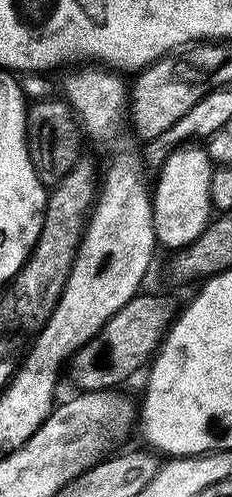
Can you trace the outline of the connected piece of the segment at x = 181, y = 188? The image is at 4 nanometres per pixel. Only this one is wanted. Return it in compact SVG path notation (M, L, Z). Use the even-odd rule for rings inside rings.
M182 146L172 152L169 161L160 169L157 188L152 193L153 225L157 243L162 249L186 250L203 235L215 216L211 202L211 178L215 165L201 146Z

